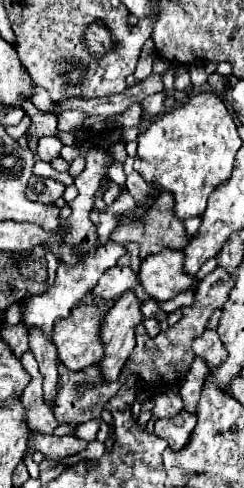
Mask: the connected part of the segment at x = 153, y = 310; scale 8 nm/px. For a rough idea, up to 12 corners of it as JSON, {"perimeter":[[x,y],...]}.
{"perimeter":[[149,299],[141,305],[143,317],[153,317],[165,321],[167,313],[161,313],[155,299]]}

